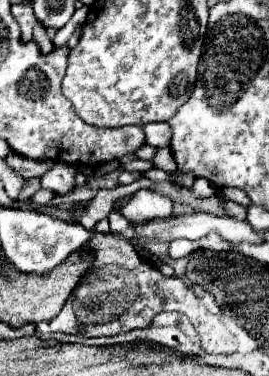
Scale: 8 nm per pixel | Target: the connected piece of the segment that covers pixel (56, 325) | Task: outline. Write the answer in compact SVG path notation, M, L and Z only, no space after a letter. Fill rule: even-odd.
M94 233L88 243L96 251L94 265L80 279L70 299L62 307L62 313L50 321L50 331L78 333L86 337L118 335L132 329L148 327L152 321L150 311L180 311L190 313L196 305L194 293L178 277L164 277L148 261L138 257L136 249L124 249L124 239L112 239L110 235Z

